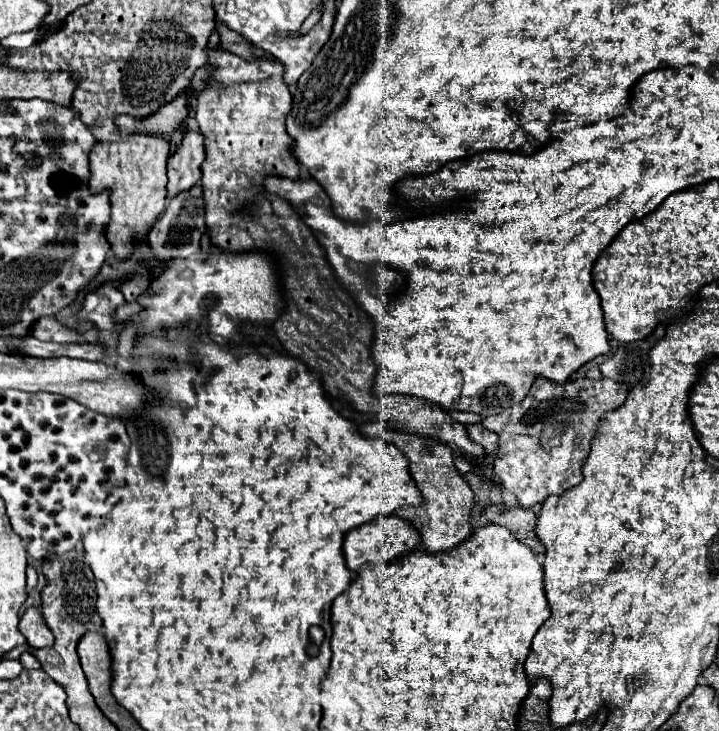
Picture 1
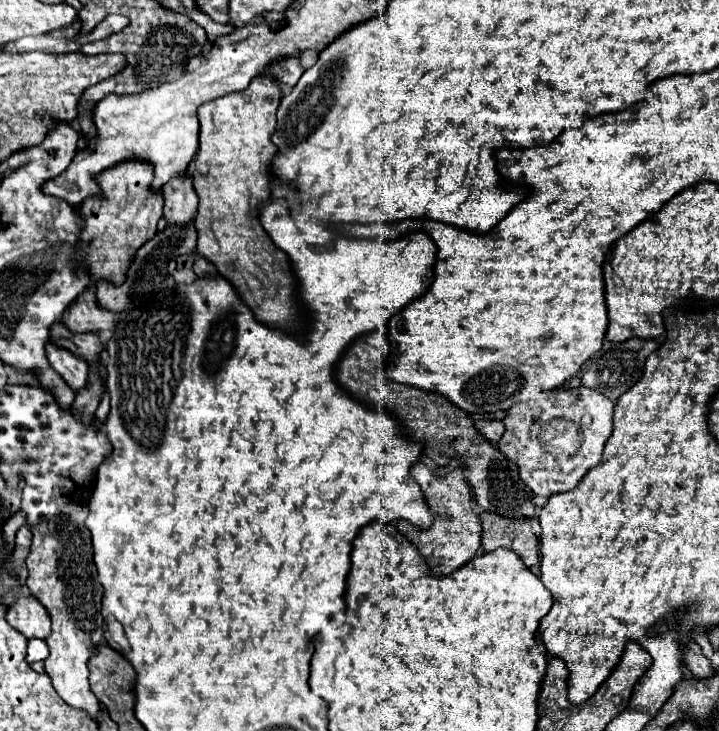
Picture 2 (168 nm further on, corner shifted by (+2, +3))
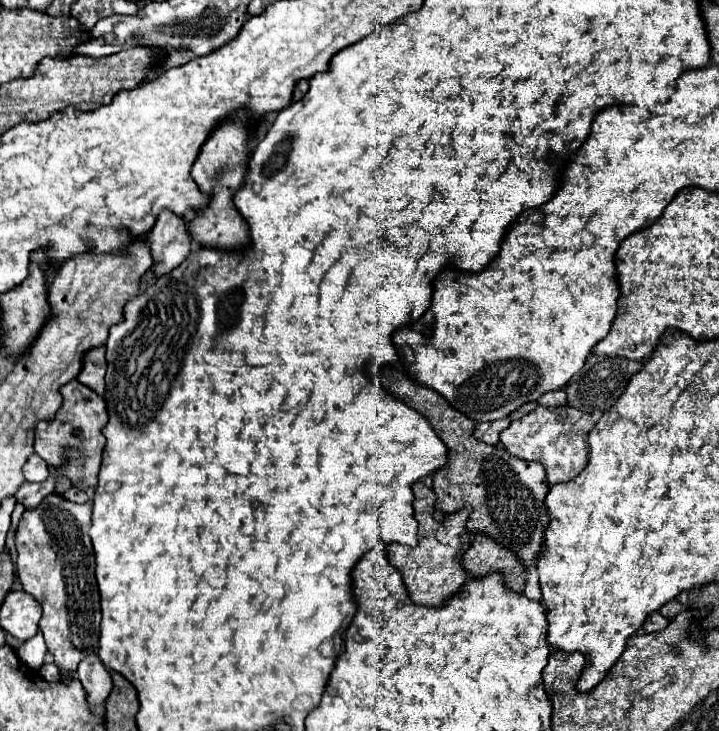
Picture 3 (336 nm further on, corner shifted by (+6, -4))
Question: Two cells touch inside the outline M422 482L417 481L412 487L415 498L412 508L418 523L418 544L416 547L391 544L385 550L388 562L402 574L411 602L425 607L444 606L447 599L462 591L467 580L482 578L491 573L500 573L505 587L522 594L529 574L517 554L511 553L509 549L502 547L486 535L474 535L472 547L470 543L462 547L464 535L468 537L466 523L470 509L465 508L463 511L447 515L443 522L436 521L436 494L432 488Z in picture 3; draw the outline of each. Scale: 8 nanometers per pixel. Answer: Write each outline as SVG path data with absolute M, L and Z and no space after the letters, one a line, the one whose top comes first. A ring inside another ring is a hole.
M421 480L417 481L412 487L415 498L412 508L418 523L418 544L416 547L391 544L385 552L388 562L402 574L403 583L411 602L425 607L444 606L446 600L462 591L463 585L469 580L461 561L468 548L466 544L462 547L462 539L464 539L464 535L468 537L466 523L470 509L465 508L463 511L447 515L443 522L436 521L436 494L432 488L427 487L422 482Z
M474 535L472 539L472 547L469 543L461 561L469 580L500 573L505 587L522 594L529 574L517 554L511 553L486 535Z

